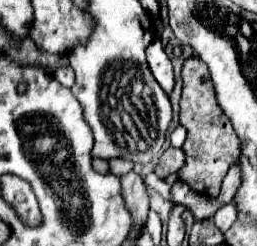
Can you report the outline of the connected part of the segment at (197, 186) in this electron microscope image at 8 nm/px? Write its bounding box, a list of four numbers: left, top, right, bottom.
[177,57,241,197]

